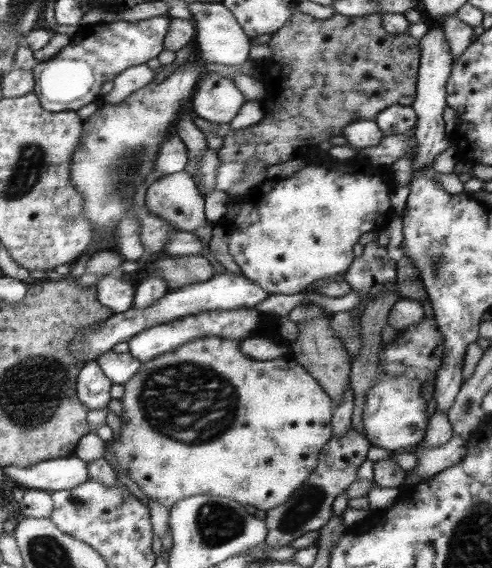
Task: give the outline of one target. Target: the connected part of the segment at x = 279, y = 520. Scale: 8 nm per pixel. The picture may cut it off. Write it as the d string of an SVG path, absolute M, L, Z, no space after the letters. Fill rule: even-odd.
M349 428L349 431L339 438L332 435L331 439L322 446L316 469L305 480L303 488L294 491L284 504L265 511L264 521L268 532L264 545L270 548L281 547L305 532L320 530L333 515L331 504L334 498L344 492L345 488L357 478L358 467L366 459L369 448L367 439L353 428Z

